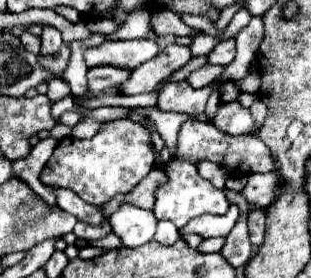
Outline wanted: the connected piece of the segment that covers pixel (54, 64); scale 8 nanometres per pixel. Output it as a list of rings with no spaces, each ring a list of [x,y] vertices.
[[[65,44],[63,48],[61,48],[61,54],[59,56],[55,56],[55,58],[39,58],[39,64],[43,66],[43,68],[47,68],[47,70],[55,70],[55,72],[61,72],[61,70],[65,70],[65,66],[67,66],[67,60],[69,60],[69,46]]]

